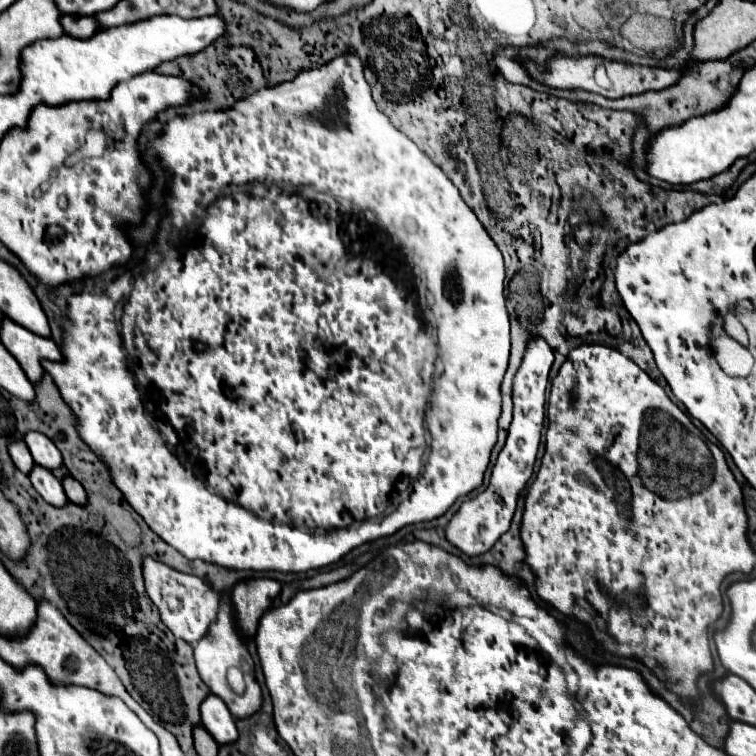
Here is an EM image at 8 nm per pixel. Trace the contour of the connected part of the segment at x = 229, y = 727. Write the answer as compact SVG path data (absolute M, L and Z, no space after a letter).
M209 694L201 702L201 722L219 744L237 740L235 720L233 720L229 708L225 706L225 702L221 702L219 696Z

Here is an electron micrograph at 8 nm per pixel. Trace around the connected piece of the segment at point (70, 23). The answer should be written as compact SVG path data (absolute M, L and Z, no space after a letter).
M77 14L61 16L61 26L63 26L65 34L73 36L73 38L89 38L99 28L97 20L93 16L77 16Z

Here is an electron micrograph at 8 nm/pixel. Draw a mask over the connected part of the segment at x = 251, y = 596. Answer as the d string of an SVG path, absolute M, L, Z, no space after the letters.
M249 578L233 586L231 600L239 618L239 628L245 638L255 634L261 616L271 606L273 598L279 596L279 592L281 582L273 578Z

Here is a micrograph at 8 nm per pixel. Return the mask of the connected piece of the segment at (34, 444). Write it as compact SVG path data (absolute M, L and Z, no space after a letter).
M37 432L27 434L25 444L27 444L35 464L39 464L47 470L55 470L55 468L63 466L63 458L61 458L59 448L45 434L37 434Z

